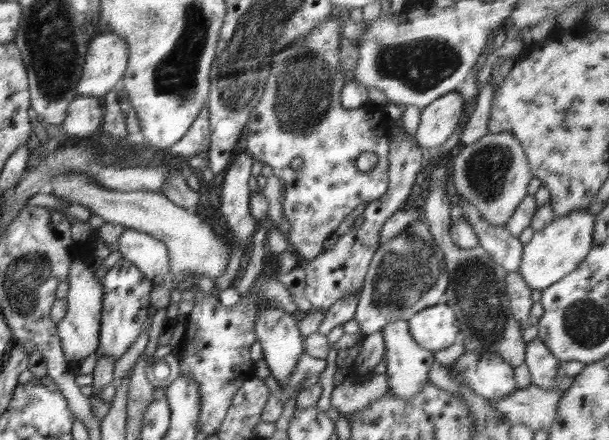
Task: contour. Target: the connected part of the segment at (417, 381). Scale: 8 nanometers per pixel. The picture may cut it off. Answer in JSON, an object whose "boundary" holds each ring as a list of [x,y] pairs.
{"boundary":[[[402,316],[393,318],[381,331],[387,361],[388,390],[392,390],[396,396],[404,398],[404,400],[414,397],[414,394],[429,381],[428,372],[435,361],[433,351],[421,348],[409,331],[409,323]]]}

